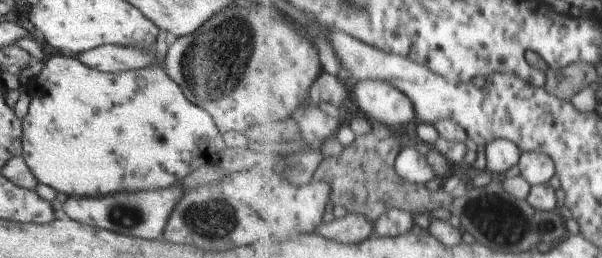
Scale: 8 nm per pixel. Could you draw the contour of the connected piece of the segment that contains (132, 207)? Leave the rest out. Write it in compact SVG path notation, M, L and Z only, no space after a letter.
M173 184L166 189L137 192L137 194L113 194L113 196L105 196L105 198L67 197L63 202L63 210L71 220L77 220L77 222L83 222L83 224L89 224L95 228L105 228L105 230L113 230L119 234L155 240L161 236L165 220L184 190L179 189L177 184Z

